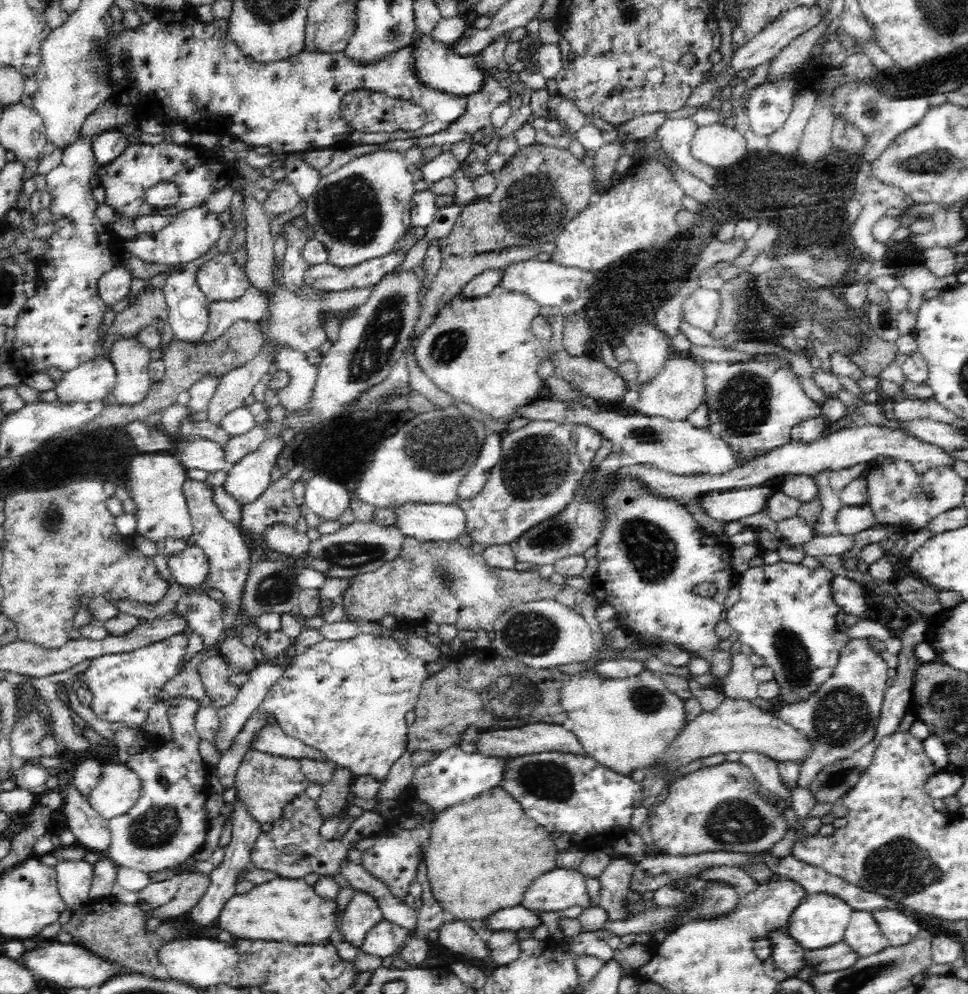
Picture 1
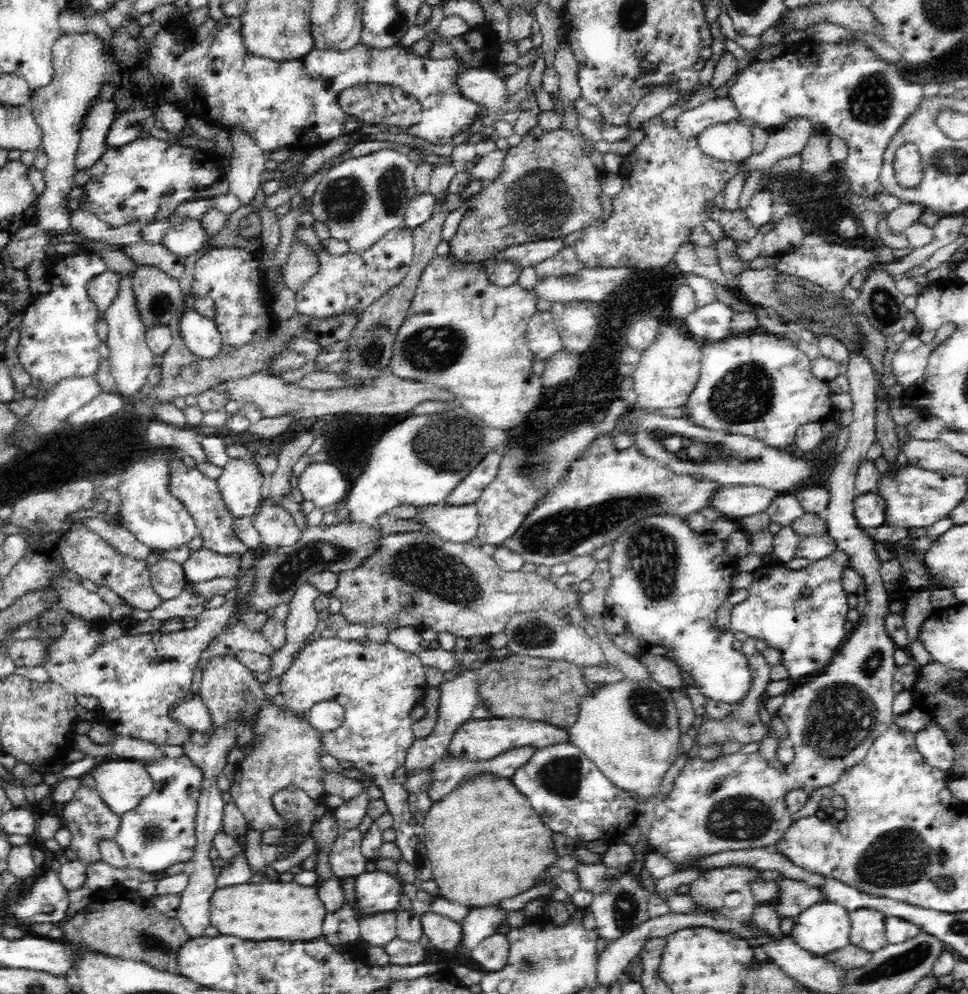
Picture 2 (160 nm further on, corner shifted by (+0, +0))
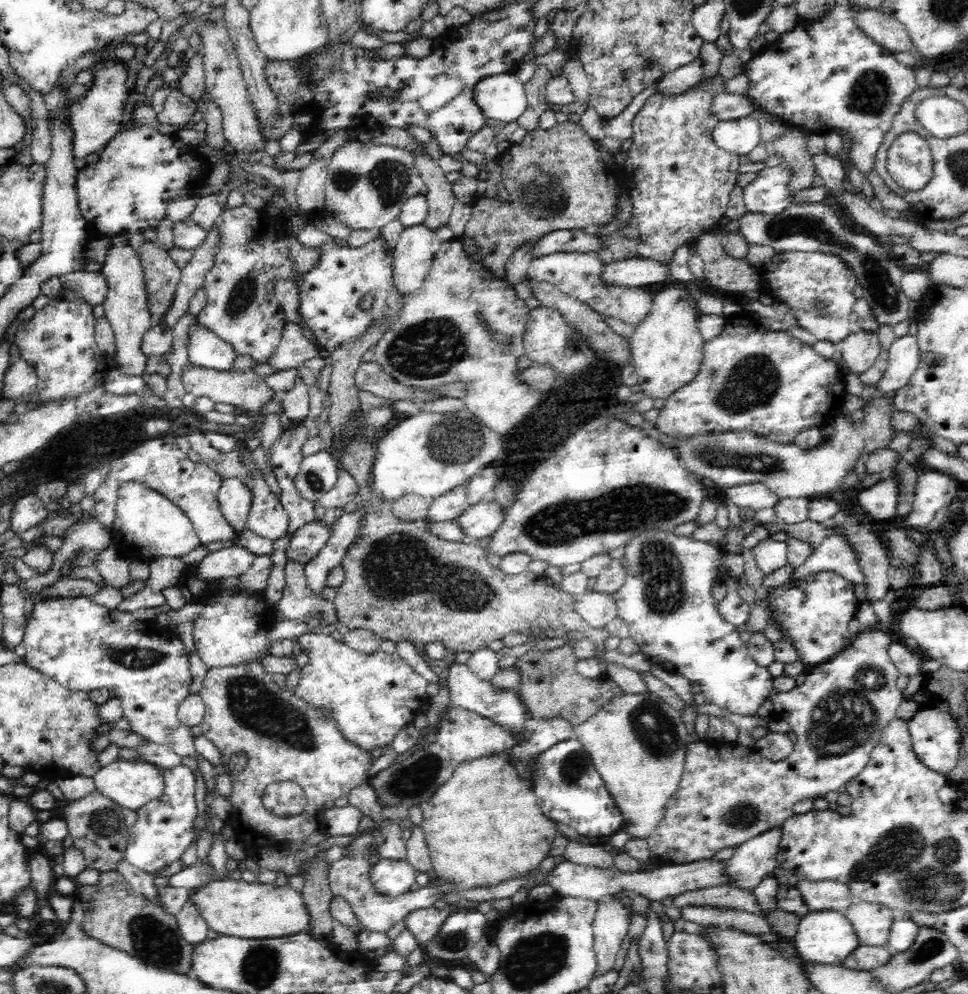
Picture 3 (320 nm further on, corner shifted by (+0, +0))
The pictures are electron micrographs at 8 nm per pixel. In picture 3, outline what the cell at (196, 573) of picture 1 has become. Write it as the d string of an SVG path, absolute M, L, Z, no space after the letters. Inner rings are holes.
M239 544L220 549L210 547L208 554L195 568L198 571L198 578L202 580L238 577L252 566L254 558L256 555L253 552Z

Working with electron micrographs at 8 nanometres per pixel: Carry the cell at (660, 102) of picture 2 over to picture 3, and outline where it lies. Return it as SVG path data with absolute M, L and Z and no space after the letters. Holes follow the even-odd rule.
M698 57L691 64L684 65L674 72L665 74L656 86L656 93L664 95L682 94L688 87L700 83L702 78L702 58Z

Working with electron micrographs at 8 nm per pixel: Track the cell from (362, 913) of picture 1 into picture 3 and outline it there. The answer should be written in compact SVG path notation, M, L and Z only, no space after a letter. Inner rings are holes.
M380 857L368 872L368 880L376 894L399 897L416 882L417 873L408 859L392 860Z

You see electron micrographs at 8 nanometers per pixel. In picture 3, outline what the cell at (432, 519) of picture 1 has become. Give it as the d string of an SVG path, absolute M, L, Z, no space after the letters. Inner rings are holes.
M487 499L466 508L454 521L458 521L464 534L479 540L492 536L504 520L506 520L506 516L501 514L499 506Z

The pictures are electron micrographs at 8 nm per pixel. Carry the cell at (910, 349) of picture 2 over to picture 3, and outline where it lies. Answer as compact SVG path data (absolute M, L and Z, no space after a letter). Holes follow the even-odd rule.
M911 332L902 337L896 337L892 342L889 351L889 364L884 371L882 378L875 384L877 393L870 399L863 408L864 419L857 423L854 419L846 417L840 413L830 422L834 429L834 434L824 438L822 444L811 449L802 449L796 444L778 444L773 440L758 436L750 431L726 432L722 434L694 434L694 435L674 435L677 438L675 447L672 448L677 454L677 461L688 472L696 474L701 478L709 478L724 489L733 486L740 486L752 483L764 483L779 498L807 498L812 499L820 496L830 497L830 494L842 489L844 478L853 475L854 466L858 460L865 459L873 450L884 448L888 440L894 438L896 430L890 423L892 412L894 412L894 396L896 391L908 384L910 377L919 366L920 351L917 345L917 338Z

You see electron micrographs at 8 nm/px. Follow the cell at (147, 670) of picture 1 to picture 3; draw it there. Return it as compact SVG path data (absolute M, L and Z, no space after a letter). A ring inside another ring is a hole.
M82 595L77 597L40 599L33 604L32 614L28 616L24 627L22 643L26 648L26 655L24 656L25 663L32 669L38 670L40 673L45 674L45 676L56 680L67 690L72 690L73 693L89 694L96 690L112 690L116 696L120 696L120 698L126 700L126 706L130 706L130 708L124 708L124 716L130 720L134 732L142 734L145 739L150 740L150 743L166 744L166 746L169 746L178 756L190 756L190 758L196 759L198 752L194 746L195 740L191 728L186 727L177 716L177 710L180 704L184 702L184 698L190 695L190 685L193 682L192 674L189 669L189 659L186 658L186 654L184 654L184 646L182 646L180 638L176 638L176 636L156 636L156 634L144 630L144 626L142 626L142 628L140 628L140 626L142 626L142 624L138 624L138 621L134 618L132 613L120 611L118 607L113 609L102 607L92 601L92 597L90 596Z

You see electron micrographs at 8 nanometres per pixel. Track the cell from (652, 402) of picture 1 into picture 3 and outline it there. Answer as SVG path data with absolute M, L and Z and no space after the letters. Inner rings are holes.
M668 286L653 294L651 313L629 338L631 363L638 372L638 387L644 396L664 398L684 388L698 374L703 356L704 337L697 328L700 314L688 290Z

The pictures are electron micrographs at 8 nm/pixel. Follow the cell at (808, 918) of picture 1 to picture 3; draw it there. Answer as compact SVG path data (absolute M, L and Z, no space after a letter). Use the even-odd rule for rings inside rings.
M816 910L806 914L800 919L794 945L800 956L807 962L814 964L842 965L844 958L852 954L857 946L857 935L845 913L836 910Z

